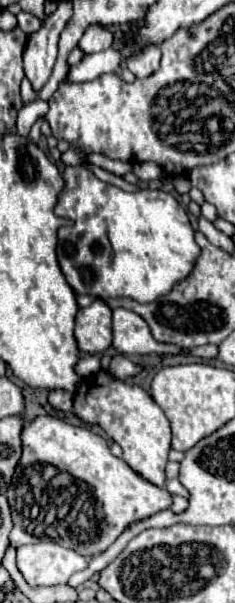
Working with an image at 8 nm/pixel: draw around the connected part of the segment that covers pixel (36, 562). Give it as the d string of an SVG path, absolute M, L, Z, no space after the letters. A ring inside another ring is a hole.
M35 543L35 545L25 545L17 549L17 567L31 587L51 587L51 585L67 583L67 579L73 573L87 567L87 559L77 551L61 547L57 543Z

